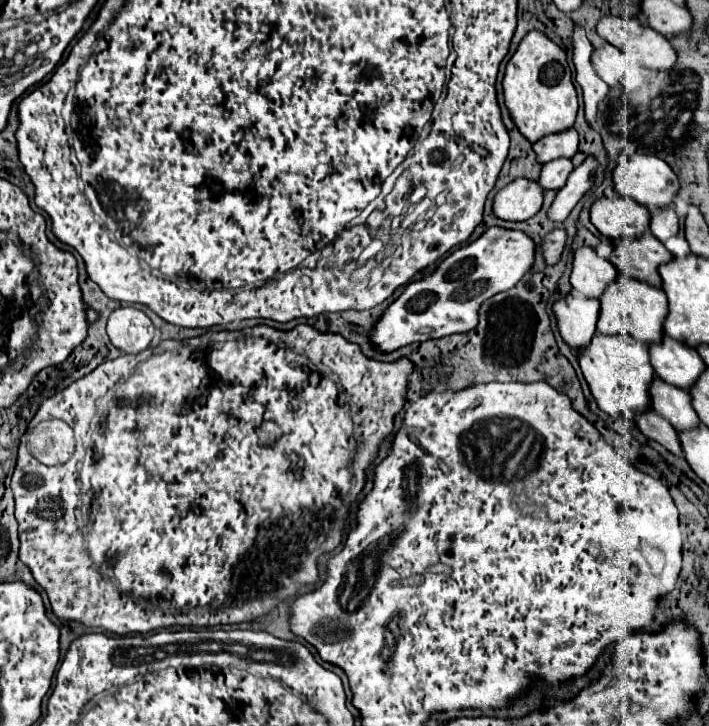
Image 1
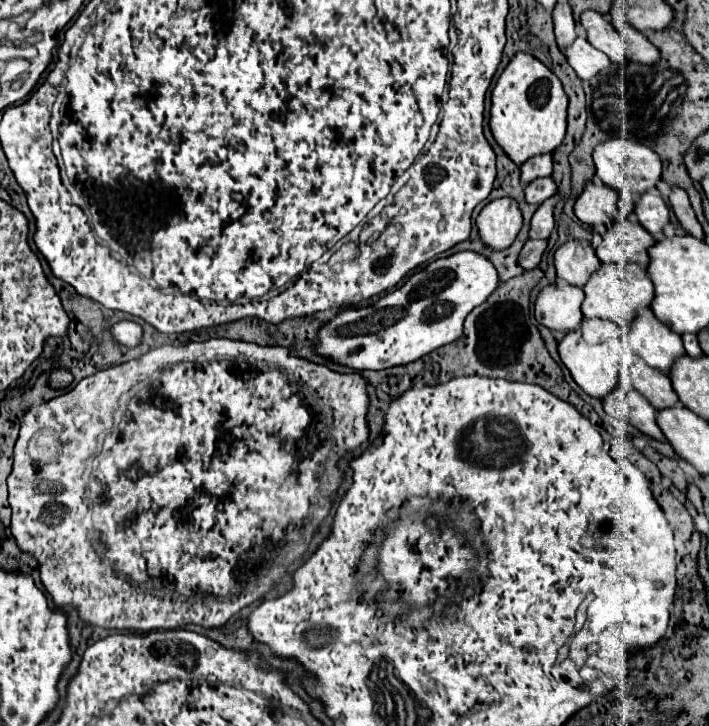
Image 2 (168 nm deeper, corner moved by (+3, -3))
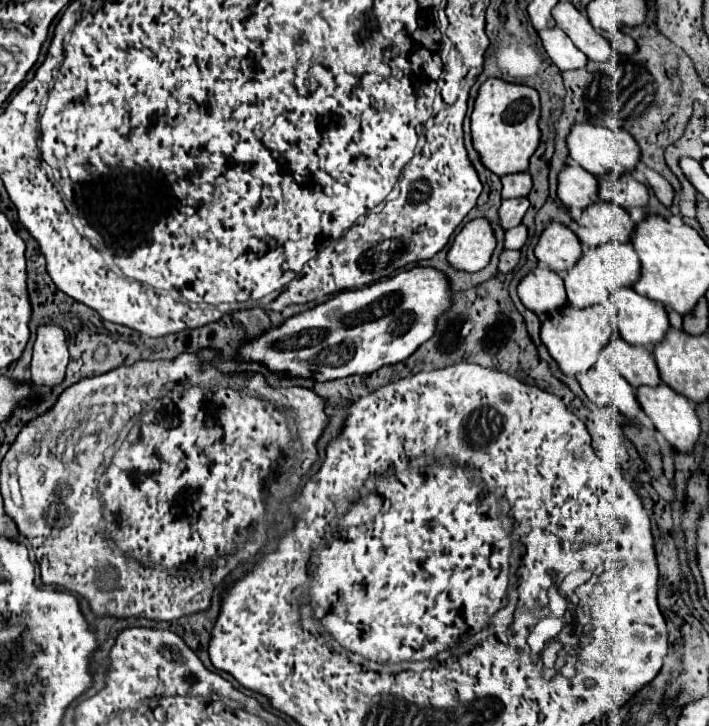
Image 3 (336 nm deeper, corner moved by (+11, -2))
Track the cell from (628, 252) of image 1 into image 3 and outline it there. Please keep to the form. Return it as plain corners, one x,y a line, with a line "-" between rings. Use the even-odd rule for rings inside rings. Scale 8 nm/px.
595,199
577,221
579,231
577,237
585,247
597,247
601,243
609,243
613,239
625,243
631,239
635,223
629,213
617,203

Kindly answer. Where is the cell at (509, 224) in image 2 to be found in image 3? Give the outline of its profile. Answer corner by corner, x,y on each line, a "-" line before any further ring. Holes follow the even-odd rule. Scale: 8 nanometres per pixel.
487,219
469,221
461,233
455,237
447,251
447,261
451,267
473,273
487,267
491,253
495,249
495,235

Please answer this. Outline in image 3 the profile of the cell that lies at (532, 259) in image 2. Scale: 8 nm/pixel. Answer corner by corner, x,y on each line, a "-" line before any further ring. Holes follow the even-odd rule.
501,251
499,255
499,271
509,273
519,263
519,251

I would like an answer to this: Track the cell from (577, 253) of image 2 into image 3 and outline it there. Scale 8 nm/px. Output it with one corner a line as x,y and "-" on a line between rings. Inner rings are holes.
549,221
535,245
535,257
547,263
553,271
559,271
559,275
565,275
565,271
581,257
581,243
569,227

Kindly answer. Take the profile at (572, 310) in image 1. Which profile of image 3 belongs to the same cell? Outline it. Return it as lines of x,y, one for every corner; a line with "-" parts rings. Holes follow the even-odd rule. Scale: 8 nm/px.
539,263
531,269
517,287
521,303
531,309
541,321
547,319
557,307
567,303
563,277
555,271
549,271
545,263

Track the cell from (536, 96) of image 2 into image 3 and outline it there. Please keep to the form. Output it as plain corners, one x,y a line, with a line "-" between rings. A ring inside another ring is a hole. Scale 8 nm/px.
487,79
479,87
475,107
471,113
471,141
479,153
481,163
497,177
527,171
529,157
539,145
539,93
517,83
501,83

